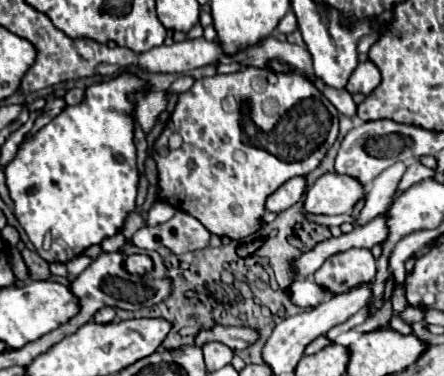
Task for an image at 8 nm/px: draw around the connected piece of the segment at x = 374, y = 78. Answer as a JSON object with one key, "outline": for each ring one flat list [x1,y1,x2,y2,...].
{"outline":[[366,60,366,62,362,62,362,64,354,70,354,74,350,76,346,90,348,90,350,94,354,94,354,92,370,94,370,92,380,84,380,80,382,80,382,78,380,78,380,70,376,68,376,64,370,62,370,60]]}

